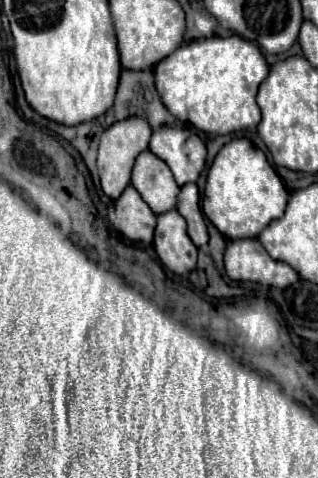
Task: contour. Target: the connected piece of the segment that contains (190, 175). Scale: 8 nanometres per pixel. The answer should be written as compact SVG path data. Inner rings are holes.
M158 128L148 148L168 164L178 186L196 182L206 164L206 146L200 136L188 128Z

